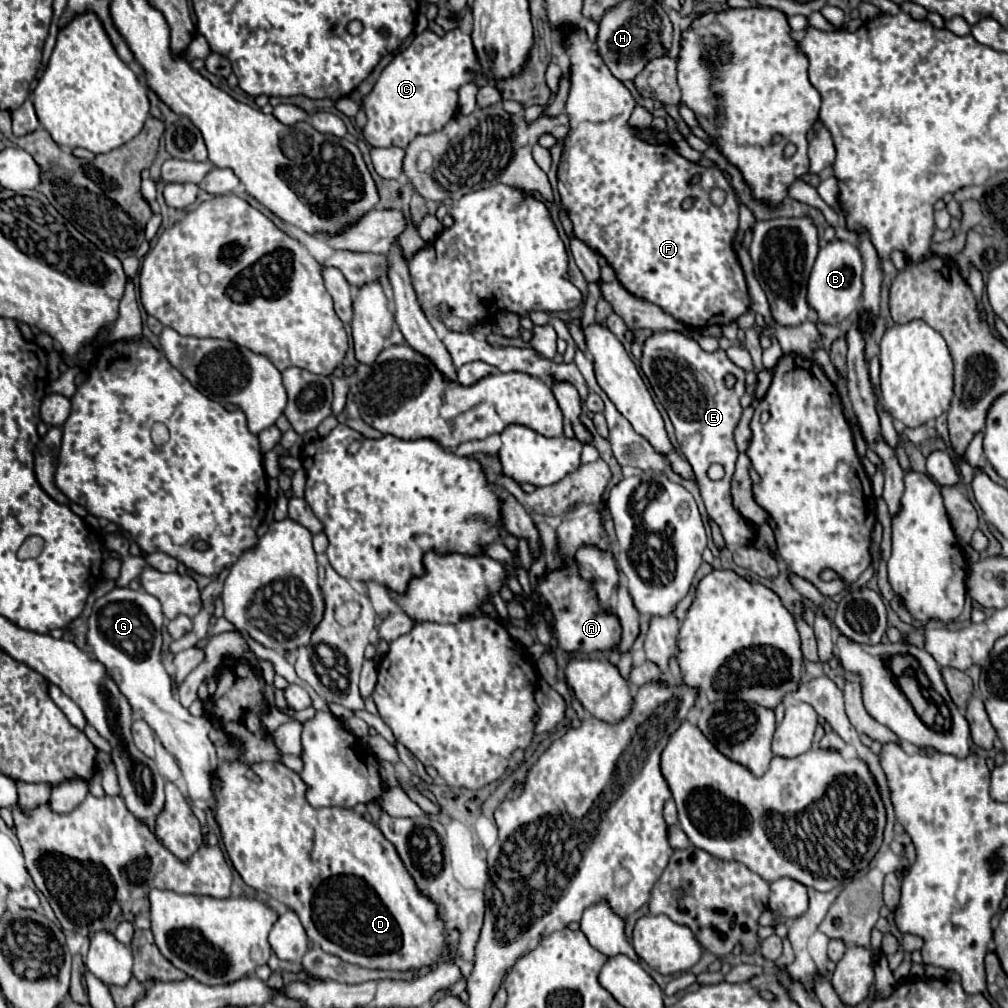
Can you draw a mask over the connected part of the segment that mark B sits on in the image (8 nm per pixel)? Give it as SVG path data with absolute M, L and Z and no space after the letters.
M833 240L819 250L807 286L807 302L817 312L823 324L839 326L845 318L849 318L859 310L861 292L863 292L861 276L863 276L863 258L859 248L851 246L849 242Z

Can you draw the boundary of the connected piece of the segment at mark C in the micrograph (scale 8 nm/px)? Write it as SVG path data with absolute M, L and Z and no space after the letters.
M455 28L443 38L431 30L417 34L413 42L383 68L371 94L363 100L367 114L363 128L365 140L371 146L407 148L415 136L437 132L457 114L457 90L471 82L475 68L471 36L463 30Z

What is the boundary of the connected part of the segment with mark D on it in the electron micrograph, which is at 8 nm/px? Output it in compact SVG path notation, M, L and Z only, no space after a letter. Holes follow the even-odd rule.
M243 760L223 762L211 772L211 786L213 786L215 820L219 824L225 850L227 850L229 860L233 862L235 870L241 874L245 884L249 884L251 888L269 894L277 902L287 904L301 918L303 928L307 930L307 936L309 936L309 940L313 944L319 944L325 952L331 952L331 954L339 956L341 960L347 960L351 964L359 964L359 966L365 966L365 968L385 968L385 970L423 968L423 966L429 966L435 960L443 960L443 958L449 956L449 952L445 948L443 922L437 920L435 904L431 904L431 900L427 900L427 896L423 896L415 888L415 884L411 884L411 876L407 876L407 870L403 868L403 862L399 860L399 854L395 852L393 844L389 840L385 840L385 836L381 834L381 830L373 822L367 822L361 814L357 814L353 810L347 812L343 808L319 808L319 810L311 808L311 804L307 804L307 800L305 800L305 784L303 784L303 780L299 778L297 772L289 770L281 762L253 762L253 764L247 764ZM247 770L253 770L259 776L259 780L249 780L245 776Z

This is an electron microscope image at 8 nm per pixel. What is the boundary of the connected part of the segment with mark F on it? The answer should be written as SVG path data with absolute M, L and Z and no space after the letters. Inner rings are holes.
M559 26L559 46L569 56L569 98L565 112L571 120L571 130L565 136L563 154L559 162L559 194L561 204L567 208L573 220L575 236L595 248L615 268L619 282L627 292L659 304L667 314L677 320L707 328L711 324L727 324L737 320L749 308L749 294L745 274L733 252L733 238L739 224L739 206L733 188L717 168L697 166L675 152L673 144L651 146L635 136L635 130L627 126L627 118L635 108L631 92L611 76L595 44L587 38L587 32L579 26ZM693 174L701 176L699 184L689 184ZM713 188L725 190L727 198L721 206L709 200ZM685 198L693 198L689 210L681 208Z

